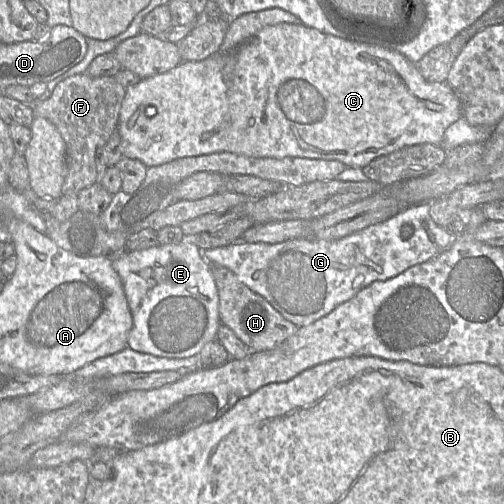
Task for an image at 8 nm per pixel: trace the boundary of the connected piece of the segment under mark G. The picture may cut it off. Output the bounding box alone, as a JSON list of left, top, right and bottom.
[202,202,458,328]

